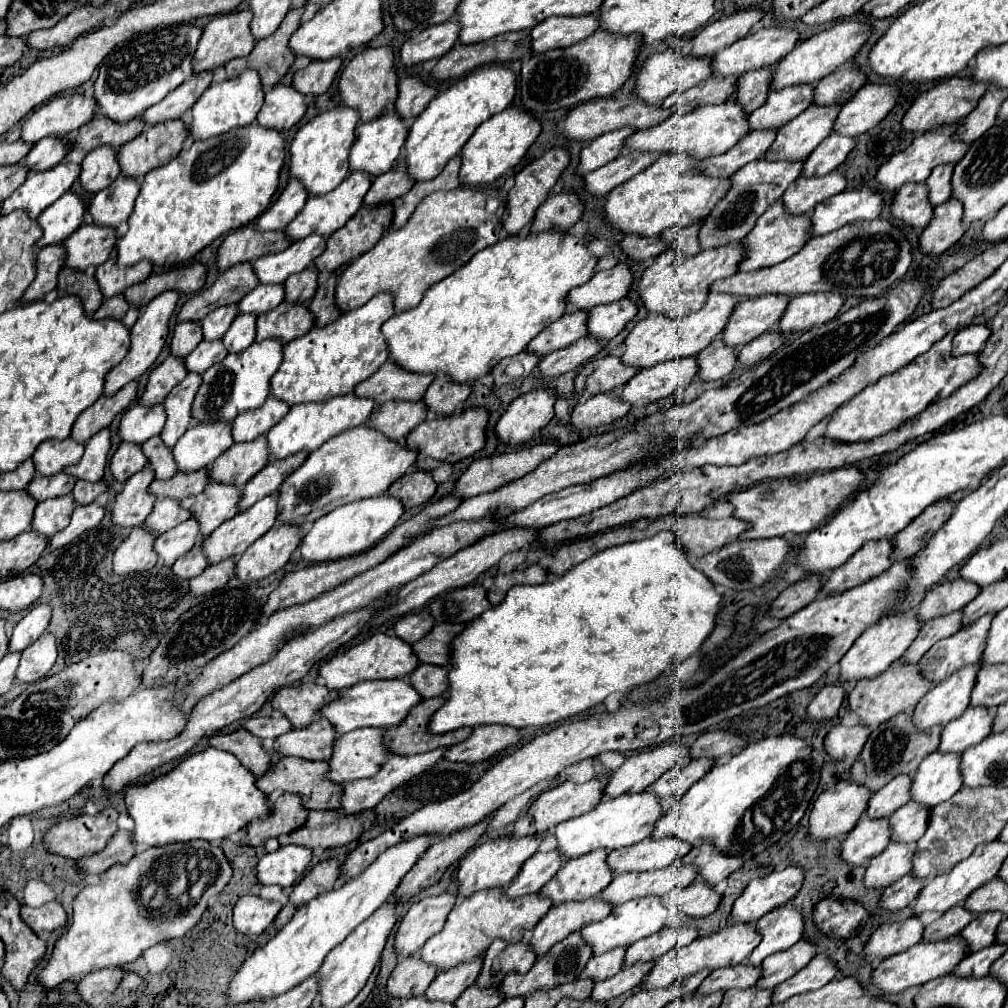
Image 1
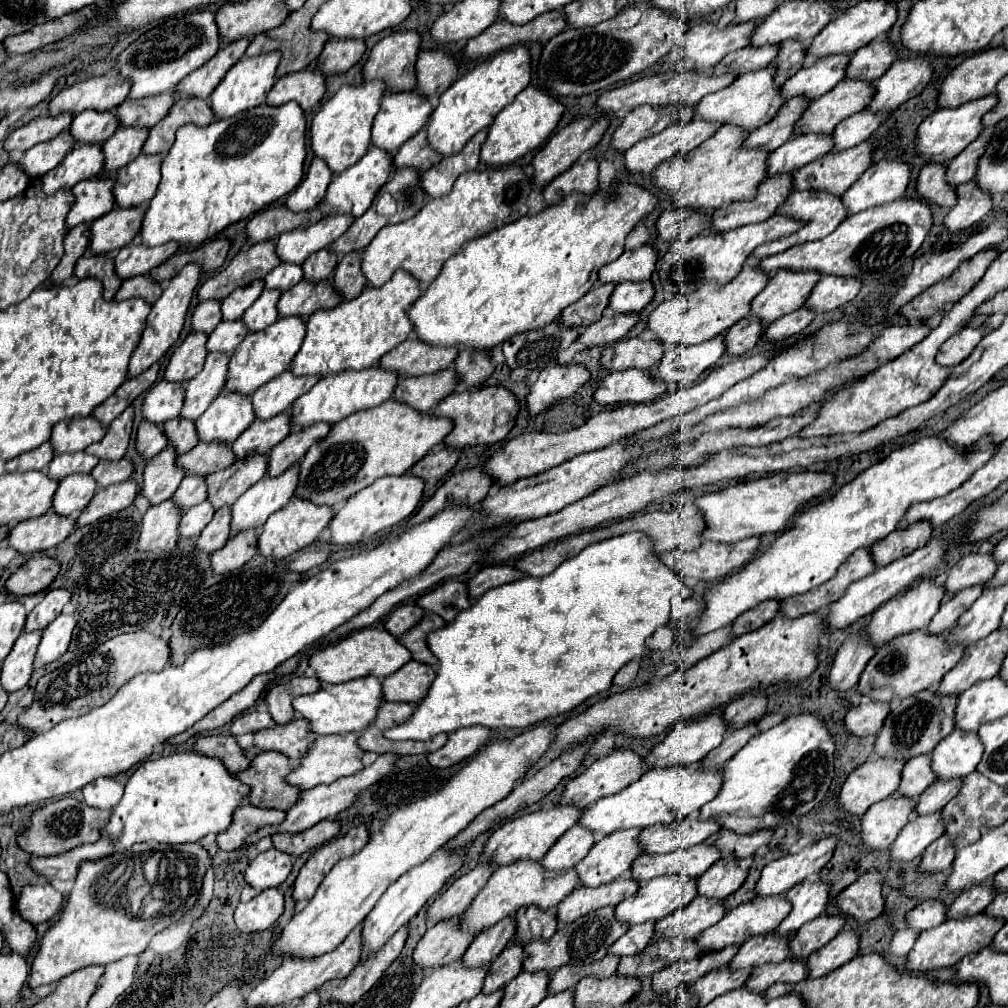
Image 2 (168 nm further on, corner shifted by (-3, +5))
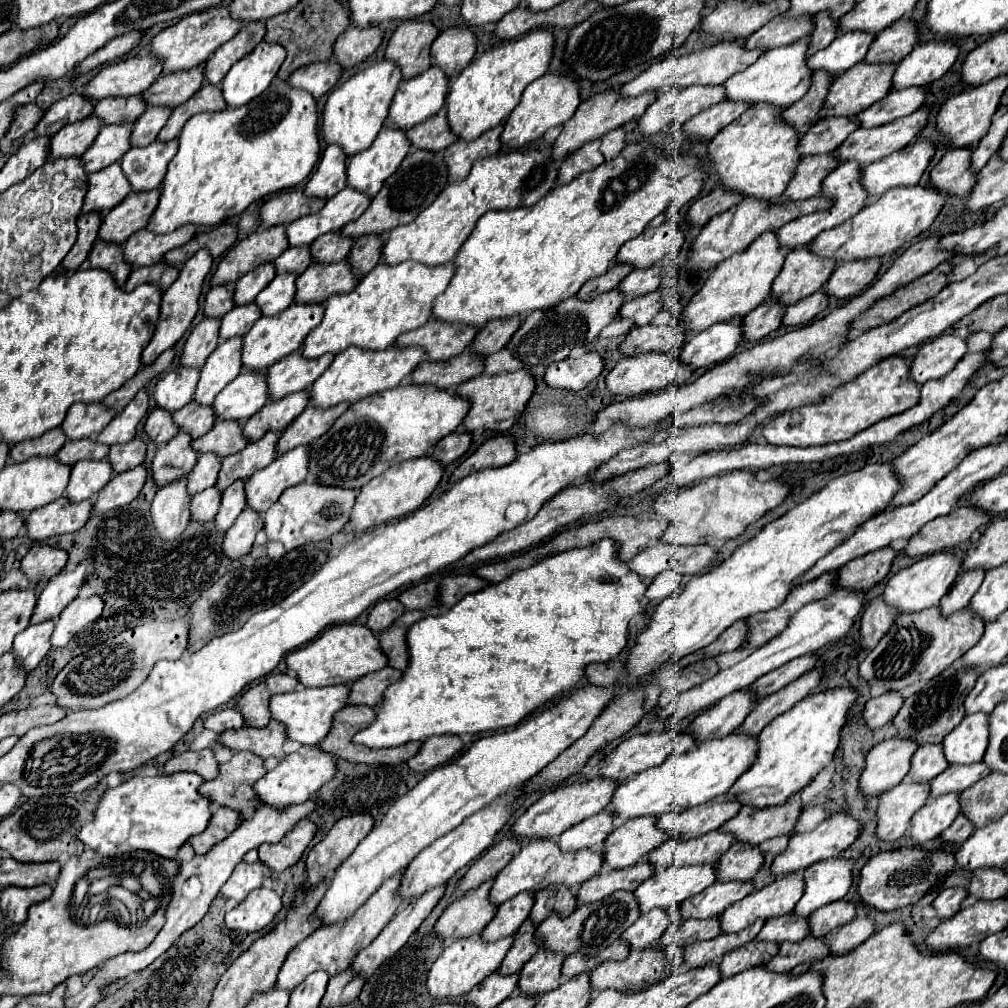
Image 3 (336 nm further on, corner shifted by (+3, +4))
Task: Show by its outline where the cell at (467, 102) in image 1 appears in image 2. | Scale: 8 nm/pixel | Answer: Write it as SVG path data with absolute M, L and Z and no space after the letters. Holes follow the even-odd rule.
M525 46L503 50L493 58L477 64L471 72L461 76L439 96L439 102L427 122L429 146L441 156L461 152L463 146L471 140L471 136L487 128L497 116L497 112L511 104L515 96L523 88L527 88L529 82L531 82L531 60Z

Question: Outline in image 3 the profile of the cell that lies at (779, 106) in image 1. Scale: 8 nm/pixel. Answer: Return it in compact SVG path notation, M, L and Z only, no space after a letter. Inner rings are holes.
M861 31L839 33L837 39L827 49L815 53L809 59L809 67L813 71L827 69L833 77L837 77L865 59L865 53L869 51L875 37L877 37L875 33L861 33Z

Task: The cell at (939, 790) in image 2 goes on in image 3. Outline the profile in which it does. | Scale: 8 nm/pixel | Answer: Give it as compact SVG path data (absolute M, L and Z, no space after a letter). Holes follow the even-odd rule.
M979 761L977 765L949 765L941 775L937 775L931 781L931 799L939 797L943 793L953 793L953 791L963 791L965 787L973 785L981 777L989 775L991 769Z

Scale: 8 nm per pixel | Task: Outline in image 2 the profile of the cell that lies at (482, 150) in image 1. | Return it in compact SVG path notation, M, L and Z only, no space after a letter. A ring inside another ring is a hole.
M529 86L523 92L517 94L515 102L507 108L503 108L503 112L499 112L499 116L493 120L491 128L487 128L487 140L481 146L481 164L485 166L505 166L505 164L513 164L515 160L523 158L527 152L539 148L541 144L545 144L545 140L549 138L549 134L555 130L559 118L561 118L563 106L551 98L549 94Z

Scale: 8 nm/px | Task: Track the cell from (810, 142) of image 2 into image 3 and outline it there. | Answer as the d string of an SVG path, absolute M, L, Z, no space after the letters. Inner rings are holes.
M857 115L851 117L825 117L817 125L813 125L799 143L799 153L817 155L835 151L861 123Z

